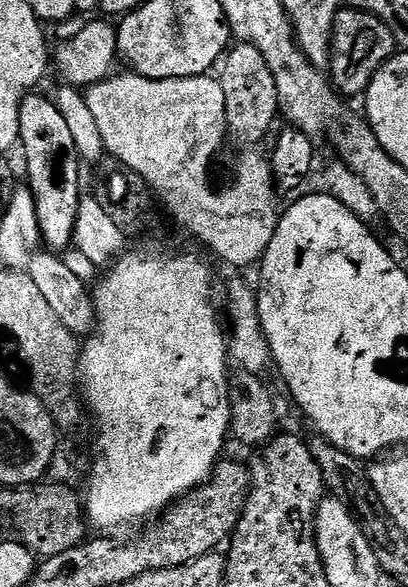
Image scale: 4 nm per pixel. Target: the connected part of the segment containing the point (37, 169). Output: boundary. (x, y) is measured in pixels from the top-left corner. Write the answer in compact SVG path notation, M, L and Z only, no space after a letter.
M38 92L27 94L21 102L19 134L20 146L24 148L26 160L26 182L35 197L41 239L51 251L65 251L75 241L77 214L82 197L82 159L77 152L76 141L55 101L38 95Z

